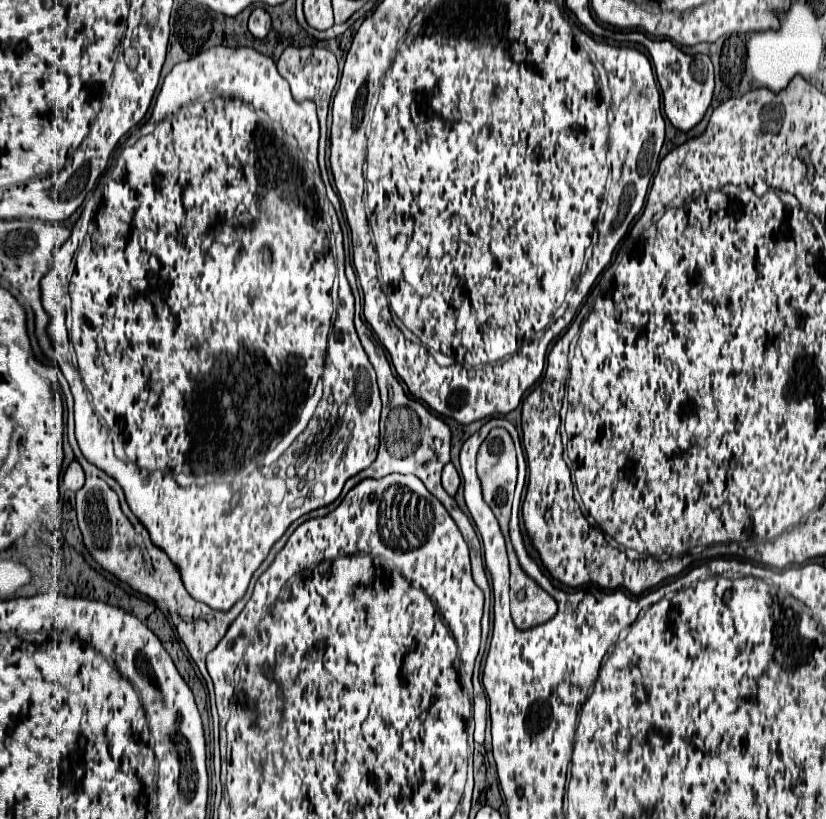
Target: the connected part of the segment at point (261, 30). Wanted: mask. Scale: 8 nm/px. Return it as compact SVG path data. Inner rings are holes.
M254 8L254 12L250 14L250 20L248 20L248 30L252 32L254 38L266 38L266 34L270 32L270 14L264 10L264 8Z

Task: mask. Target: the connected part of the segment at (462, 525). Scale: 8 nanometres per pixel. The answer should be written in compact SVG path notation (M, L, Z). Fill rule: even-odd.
M360 314L356 316L356 331L360 340L362 340L362 346L364 350L368 352L368 358L378 374L378 386L380 386L380 394L382 394L382 418L380 418L380 428L382 428L383 435L380 431L380 446L379 450L387 450L388 452L382 452L378 456L376 462L384 462L384 466L372 466L372 472L374 472L374 478L380 478L380 476L386 476L390 472L400 472L400 474L416 474L424 486L438 498L442 500L442 504L446 506L446 510L450 512L450 516L454 518L454 522L458 524L464 540L468 542L470 546L470 558L472 558L472 576L474 576L474 582L482 588L485 596L484 612L481 620L481 645L478 656L475 661L474 672L472 676L473 684L473 719L475 722L474 740L478 744L484 744L485 730L486 730L486 716L488 716L488 700L485 694L484 687L479 678L480 661L482 661L487 648L488 634L490 629L490 608L492 602L492 588L488 584L488 578L486 578L486 570L484 570L484 562L482 562L482 548L480 548L480 542L478 542L478 536L468 520L468 516L458 508L458 504L454 502L452 496L446 494L446 490L442 488L440 484L440 474L442 474L442 468L450 462L450 440L452 440L452 432L450 432L450 426L436 414L432 414L420 400L414 400L414 398L408 398L404 388L402 388L402 382L396 378L396 374L392 372L392 366L388 362L388 356L386 356L386 350L384 346L380 344L380 340L376 338L374 330L360 318Z

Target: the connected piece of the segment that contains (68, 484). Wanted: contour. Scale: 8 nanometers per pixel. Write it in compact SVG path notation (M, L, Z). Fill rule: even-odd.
M76 460L68 466L68 470L64 474L64 480L62 480L62 486L66 490L72 490L72 492L76 492L76 490L80 490L84 486L84 470Z

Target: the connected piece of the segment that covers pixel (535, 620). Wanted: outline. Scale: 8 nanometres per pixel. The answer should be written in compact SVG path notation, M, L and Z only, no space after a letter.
M510 564L510 572L510 582L514 586L510 590L512 620L516 628L526 630L548 622L558 610L556 600L546 594L546 590L540 588L530 576L526 576L520 564Z

